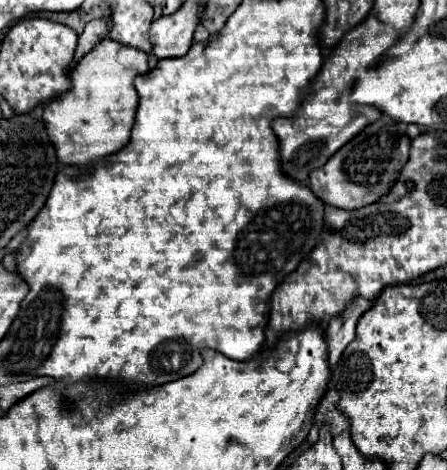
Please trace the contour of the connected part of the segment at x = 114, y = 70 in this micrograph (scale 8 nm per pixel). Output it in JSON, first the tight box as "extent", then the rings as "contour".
{"extent":[42,41,148,165],"contour":[[[100,41],[72,69],[72,87],[44,105],[42,123],[56,149],[56,159],[64,165],[90,165],[126,145],[138,109],[134,77],[148,71],[148,55],[138,53],[118,41]]]}

